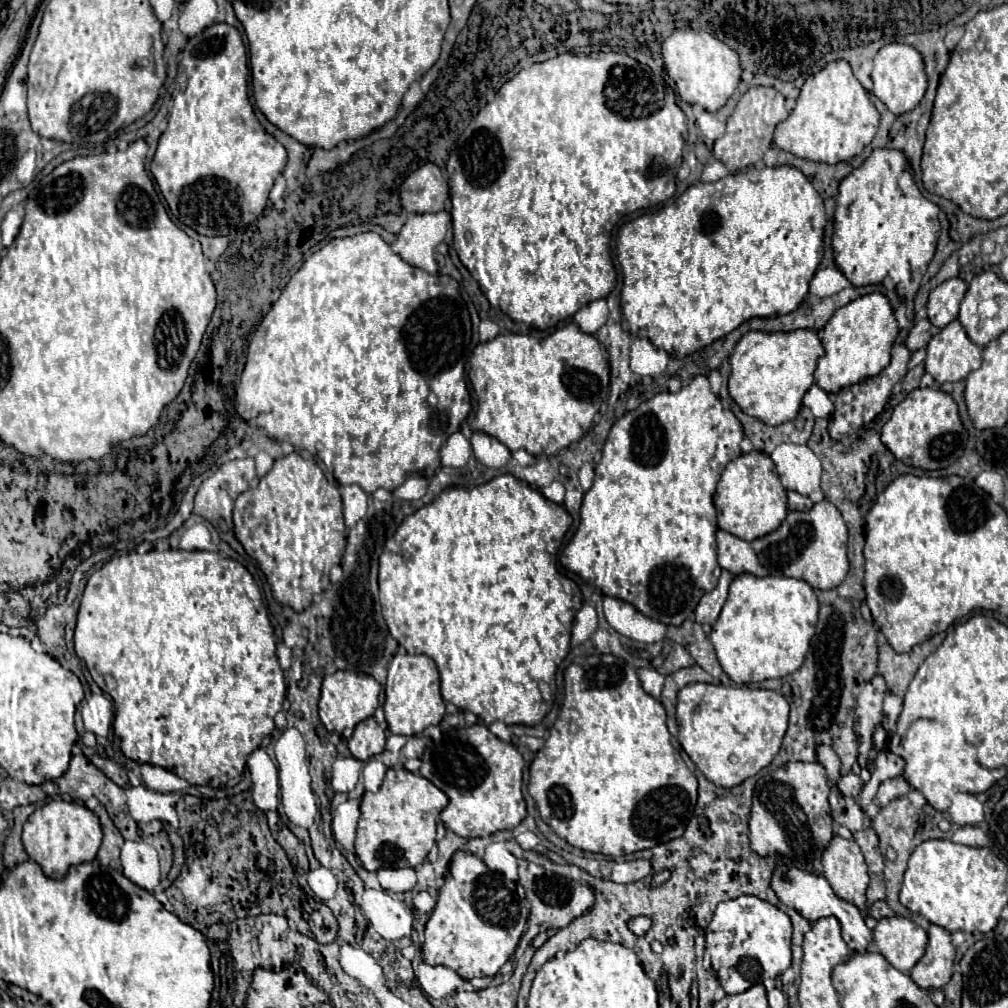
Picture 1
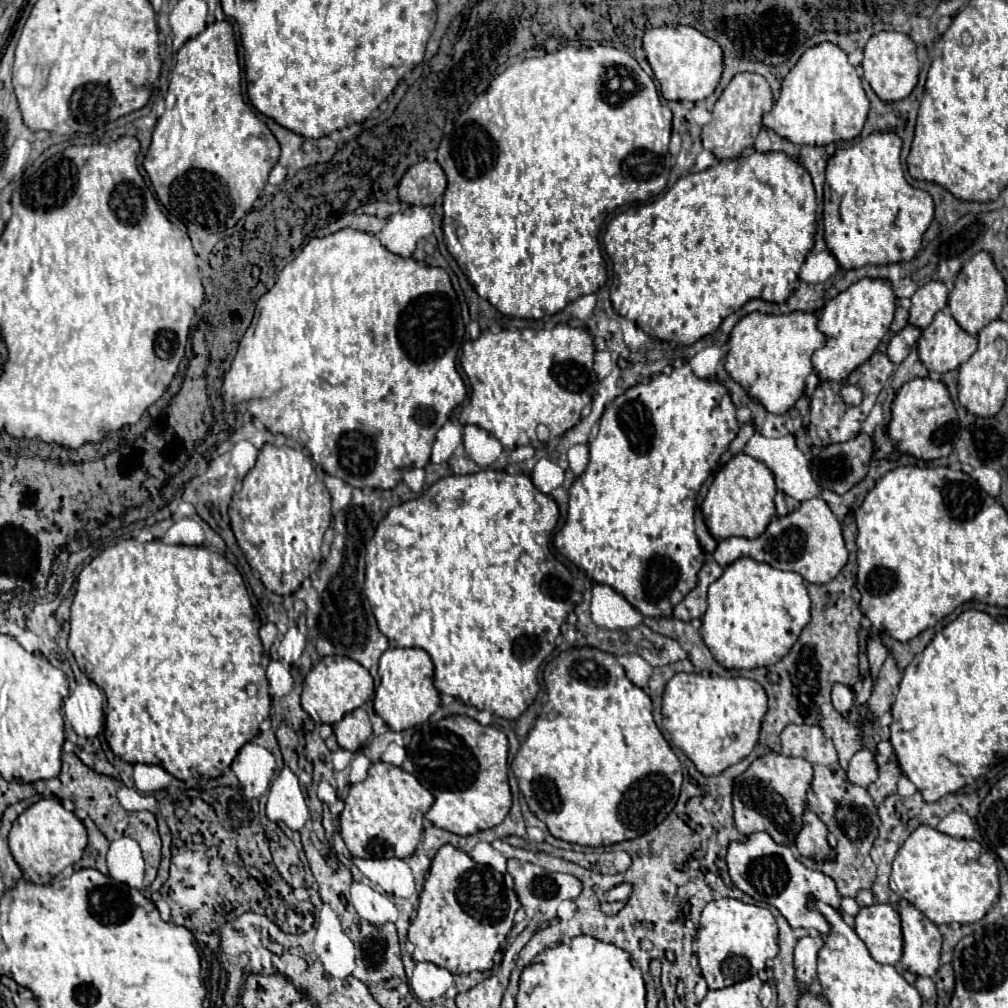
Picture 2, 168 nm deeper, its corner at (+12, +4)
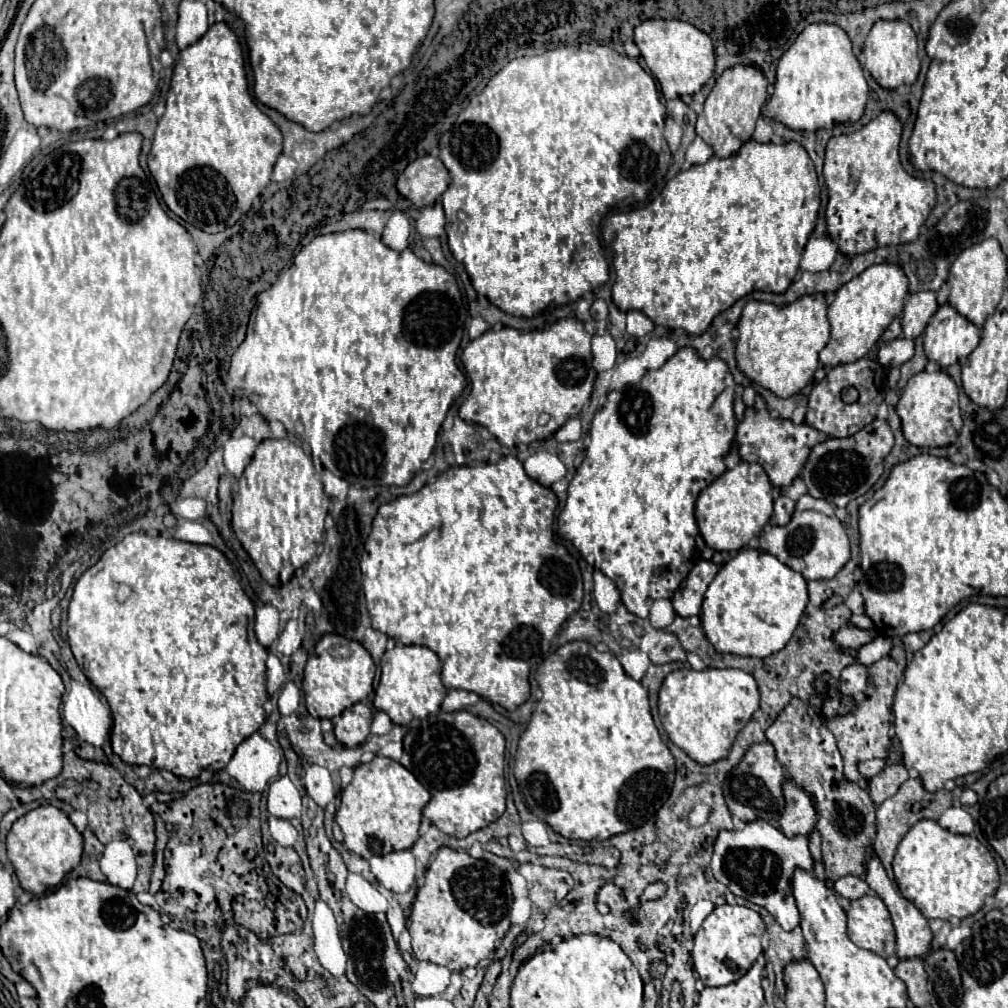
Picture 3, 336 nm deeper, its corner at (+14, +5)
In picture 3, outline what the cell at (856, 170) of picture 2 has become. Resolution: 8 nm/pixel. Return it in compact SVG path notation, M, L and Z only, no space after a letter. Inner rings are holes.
M889 111L881 113L851 135L831 137L825 151L823 177L827 185L827 233L847 257L873 251L879 229L891 227L893 243L913 243L927 215L935 207L935 185L915 179L899 163L901 123Z

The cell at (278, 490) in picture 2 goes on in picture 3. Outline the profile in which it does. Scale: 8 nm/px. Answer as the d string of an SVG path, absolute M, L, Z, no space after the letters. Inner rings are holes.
M265 439L259 443L251 463L245 467L243 475L239 477L239 491L233 503L231 525L243 549L249 553L255 567L259 569L261 577L271 587L283 587L297 569L305 567L307 561L313 555L317 555L319 543L325 533L323 521L327 515L327 507L329 507L329 497L323 491L321 477L313 469L311 455L307 455L291 439Z

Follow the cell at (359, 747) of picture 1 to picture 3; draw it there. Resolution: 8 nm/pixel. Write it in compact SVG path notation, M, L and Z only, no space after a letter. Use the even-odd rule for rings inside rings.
M355 703L353 707L345 709L339 715L339 719L333 721L337 741L345 747L359 747L369 735L371 719L373 719L373 713L363 703Z

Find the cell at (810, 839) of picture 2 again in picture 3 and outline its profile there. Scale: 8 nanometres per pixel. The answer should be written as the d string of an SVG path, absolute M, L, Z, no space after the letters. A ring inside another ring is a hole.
M787 781L783 785L785 793L785 815L779 819L781 829L787 837L795 835L809 835L817 823L817 813L813 807L813 801L805 791L797 789L793 781Z

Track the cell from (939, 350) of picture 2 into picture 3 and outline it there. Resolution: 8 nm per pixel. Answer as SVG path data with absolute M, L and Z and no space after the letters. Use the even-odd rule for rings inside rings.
M945 303L937 309L925 329L923 349L929 361L945 369L965 359L979 345L979 341L981 329Z

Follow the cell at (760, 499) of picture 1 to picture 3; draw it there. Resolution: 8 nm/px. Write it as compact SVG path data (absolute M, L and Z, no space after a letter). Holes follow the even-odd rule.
M739 461L699 493L695 517L701 537L713 551L739 551L747 547L765 527L773 513L773 485L759 463Z

